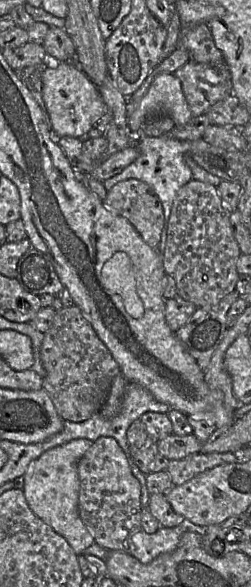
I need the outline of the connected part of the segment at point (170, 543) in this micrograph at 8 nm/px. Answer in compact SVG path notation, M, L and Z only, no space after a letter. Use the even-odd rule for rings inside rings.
M184 522L173 528L160 527L155 533L148 534L143 529L132 537L134 548L131 555L143 564L148 564L163 553L173 551L182 536L189 528L189 523Z

